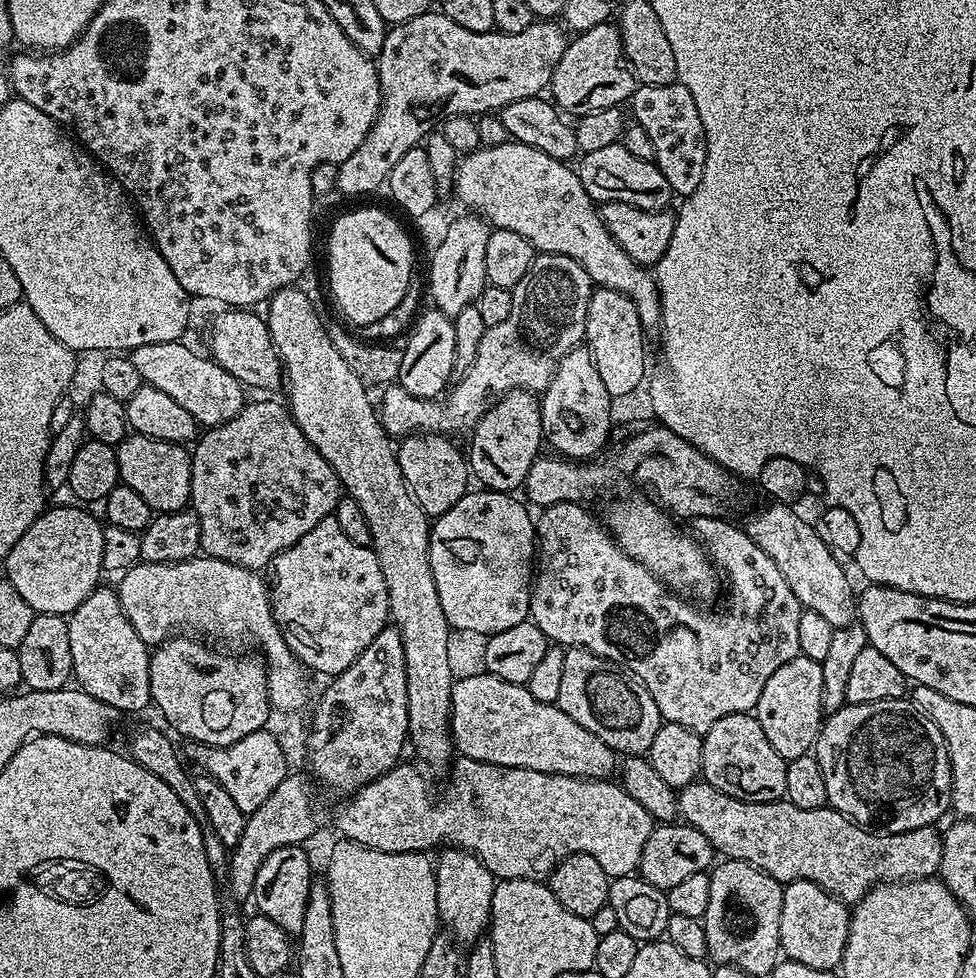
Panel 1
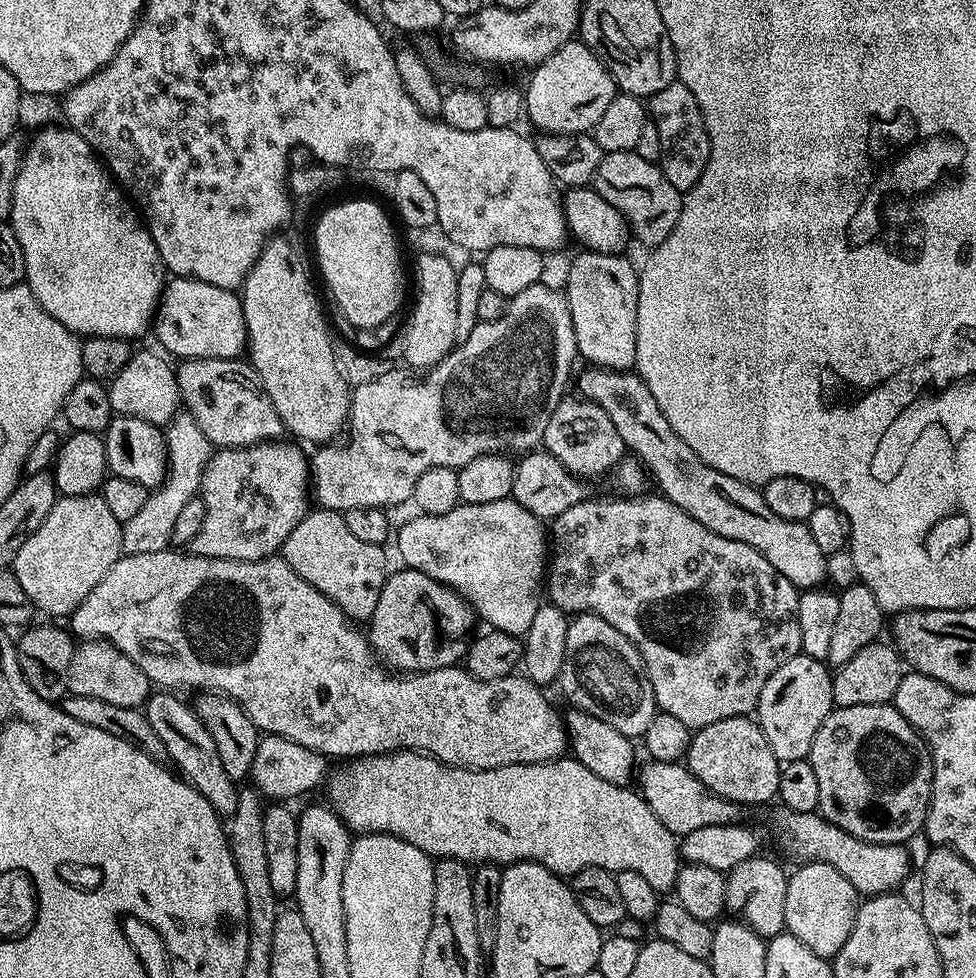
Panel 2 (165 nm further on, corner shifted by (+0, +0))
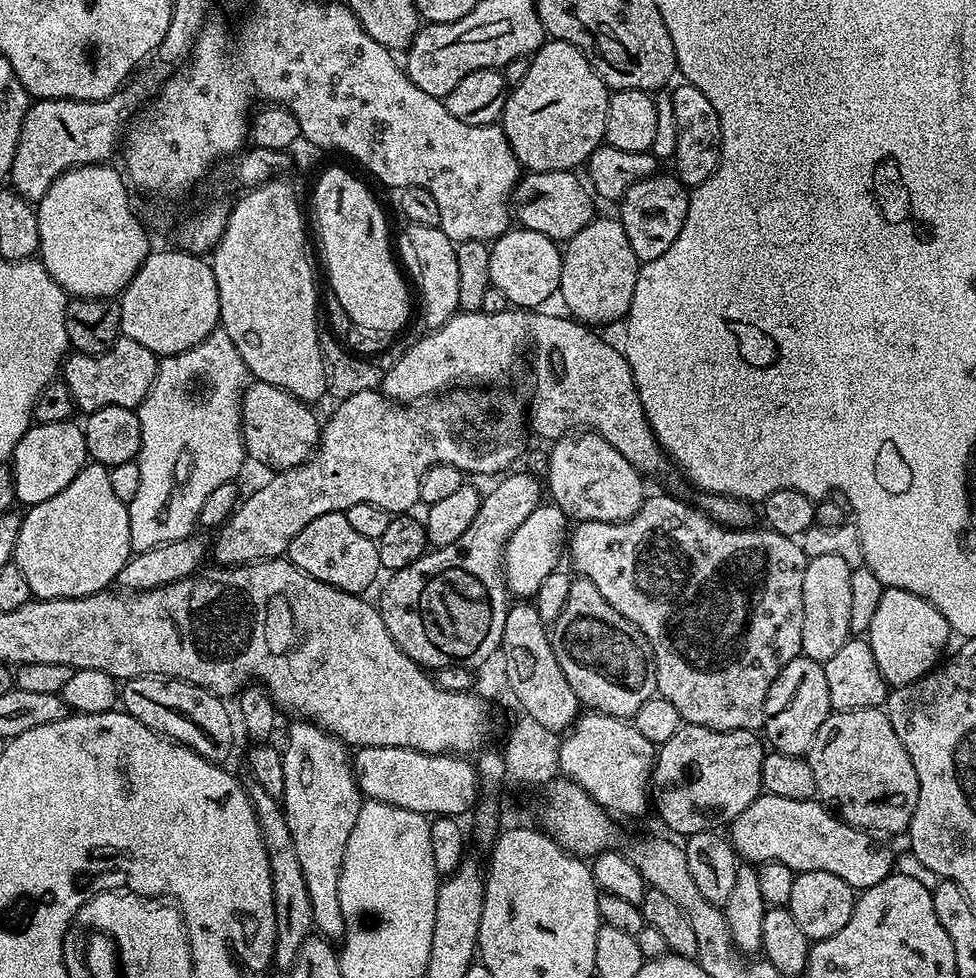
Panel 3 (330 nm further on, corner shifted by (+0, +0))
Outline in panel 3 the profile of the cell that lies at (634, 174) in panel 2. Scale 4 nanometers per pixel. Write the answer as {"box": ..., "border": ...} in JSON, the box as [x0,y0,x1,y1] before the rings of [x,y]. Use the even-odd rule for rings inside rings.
{"box":[618,174,689,261],"border":[[[657,174],[639,180],[618,201],[618,219],[626,230],[626,238],[630,238],[630,250],[641,261],[653,260],[666,254],[670,246],[674,246],[674,238],[678,238],[678,230],[682,230],[682,222],[686,222],[689,189],[676,179],[675,175]]]}

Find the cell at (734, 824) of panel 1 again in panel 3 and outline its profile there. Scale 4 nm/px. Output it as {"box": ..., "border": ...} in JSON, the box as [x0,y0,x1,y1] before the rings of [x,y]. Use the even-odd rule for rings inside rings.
{"box":[559,710,657,817],"border":[[[588,710],[560,741],[559,771],[582,786],[605,812],[617,817],[640,816],[650,808],[650,781],[657,751],[657,745],[638,734],[635,723]]]}

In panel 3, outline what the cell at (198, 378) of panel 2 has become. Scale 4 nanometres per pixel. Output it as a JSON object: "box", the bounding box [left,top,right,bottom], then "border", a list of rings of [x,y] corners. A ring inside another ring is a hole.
{"box":[240,382,321,470],"border":[[[263,382],[249,383],[242,393],[240,402],[240,433],[244,436],[244,451],[249,457],[252,456],[260,464],[272,468],[268,470],[279,470],[281,468],[293,468],[303,464],[316,450],[320,442],[321,421],[316,421],[316,416],[311,412],[305,401],[294,398],[286,390],[282,390],[273,384]]]}

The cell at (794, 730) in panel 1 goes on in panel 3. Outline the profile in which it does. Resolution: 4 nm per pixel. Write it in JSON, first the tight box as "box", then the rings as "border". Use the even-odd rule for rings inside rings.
{"box":[763,654,832,756],"border":[[[803,654],[795,656],[780,671],[778,678],[774,678],[766,694],[763,739],[777,752],[791,756],[804,756],[814,742],[814,734],[818,734],[818,726],[826,722],[826,718],[832,711],[824,665]]]}

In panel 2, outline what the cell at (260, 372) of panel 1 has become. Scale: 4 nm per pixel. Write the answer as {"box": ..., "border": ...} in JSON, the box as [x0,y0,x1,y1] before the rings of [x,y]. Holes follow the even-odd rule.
{"box":[154,276,246,360],"border":[[[172,276],[165,283],[154,313],[154,332],[155,328],[156,340],[161,344],[159,347],[169,357],[180,356],[184,360],[234,360],[246,348],[241,297],[233,289],[210,286],[210,282],[191,280],[188,276]]]}

